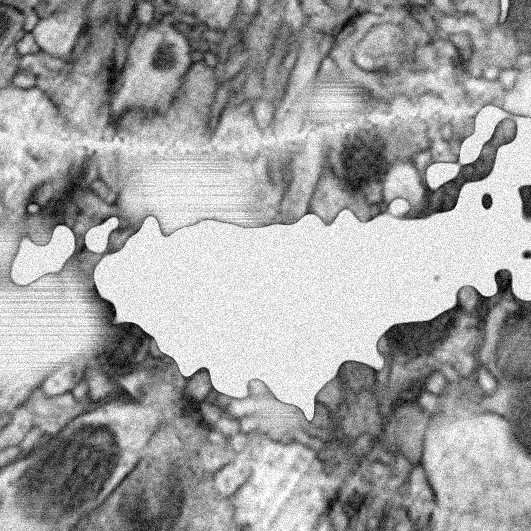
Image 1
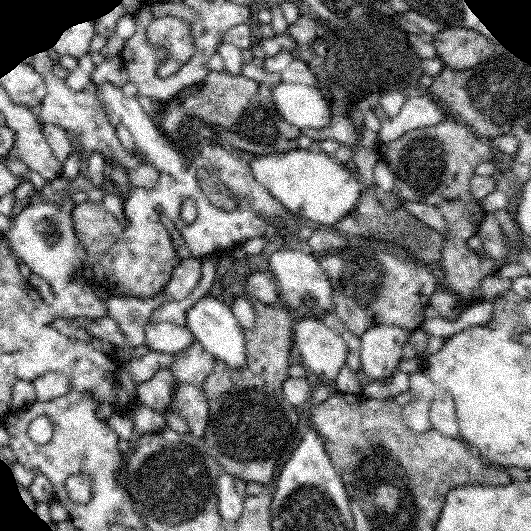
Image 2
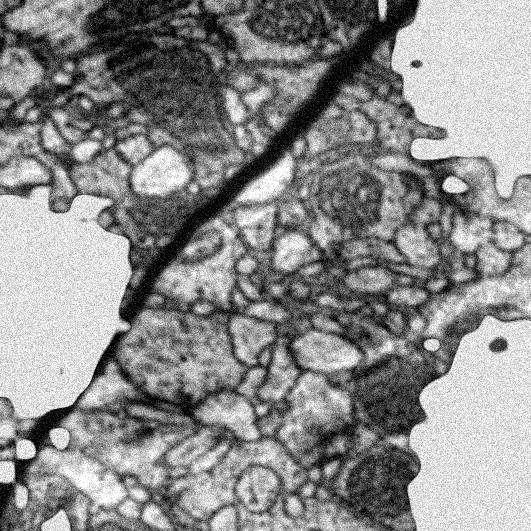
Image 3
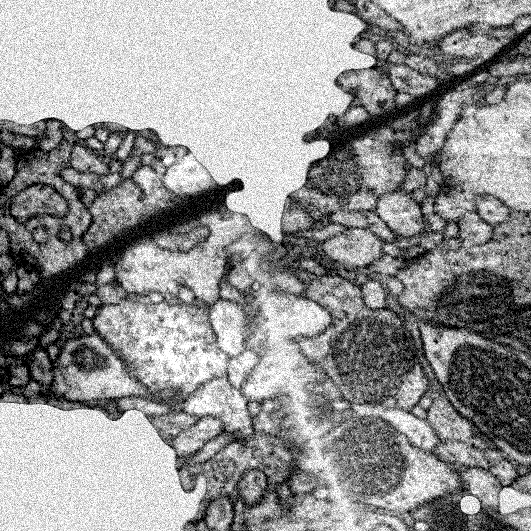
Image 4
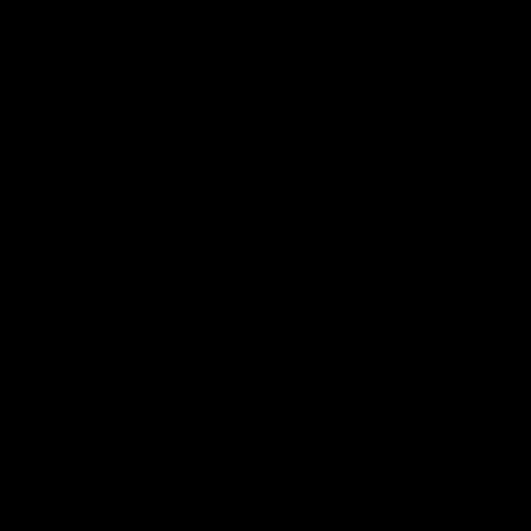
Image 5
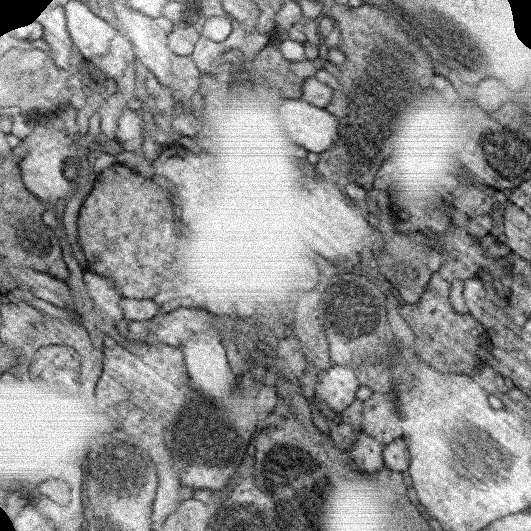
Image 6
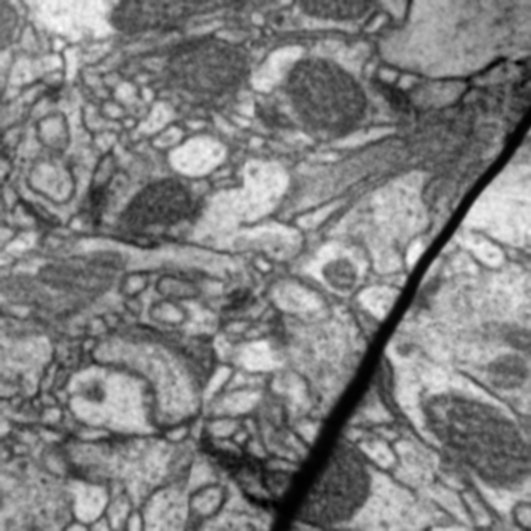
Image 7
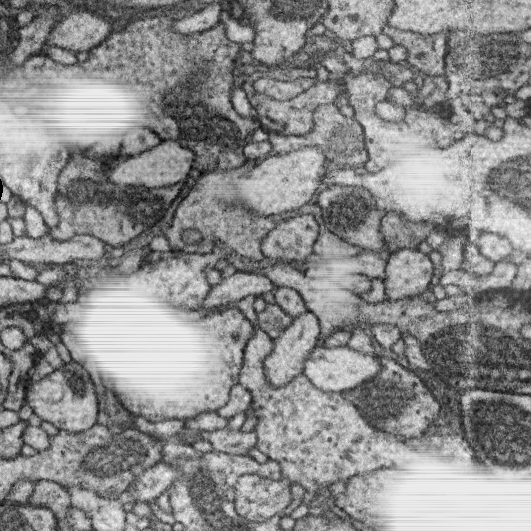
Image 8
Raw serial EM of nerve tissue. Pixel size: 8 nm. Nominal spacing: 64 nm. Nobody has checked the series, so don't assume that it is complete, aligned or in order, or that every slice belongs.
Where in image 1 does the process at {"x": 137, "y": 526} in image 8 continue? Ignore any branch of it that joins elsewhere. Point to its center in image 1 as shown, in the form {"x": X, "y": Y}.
{"x": 25, "y": 45}

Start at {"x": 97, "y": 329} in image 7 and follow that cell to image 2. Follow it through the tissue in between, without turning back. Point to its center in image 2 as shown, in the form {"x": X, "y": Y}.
{"x": 96, "y": 162}

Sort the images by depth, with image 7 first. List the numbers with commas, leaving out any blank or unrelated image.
7, 1, 2, 4, 3, 6, 8

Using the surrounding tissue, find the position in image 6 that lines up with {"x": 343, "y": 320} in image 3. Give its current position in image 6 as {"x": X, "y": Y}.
{"x": 241, "y": 356}

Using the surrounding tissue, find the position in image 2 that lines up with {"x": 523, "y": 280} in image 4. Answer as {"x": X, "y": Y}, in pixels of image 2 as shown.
{"x": 411, "y": 487}

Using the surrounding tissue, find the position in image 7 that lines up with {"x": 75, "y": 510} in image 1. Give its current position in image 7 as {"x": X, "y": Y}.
{"x": 519, "y": 428}

